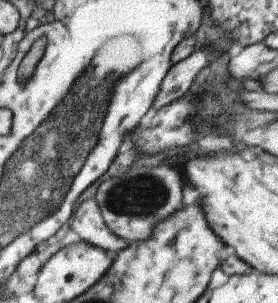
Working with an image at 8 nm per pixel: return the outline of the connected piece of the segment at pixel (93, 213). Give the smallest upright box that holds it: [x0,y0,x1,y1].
[68,199,127,252]

